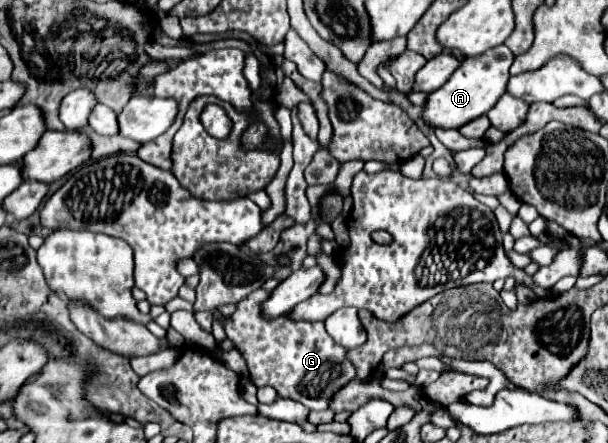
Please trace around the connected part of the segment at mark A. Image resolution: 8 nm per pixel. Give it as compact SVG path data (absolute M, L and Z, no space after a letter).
M495 46L477 58L465 58L465 62L453 72L453 76L435 92L429 94L423 118L433 128L461 128L463 124L487 114L497 100L507 92L509 68L513 64L513 52L507 46Z

